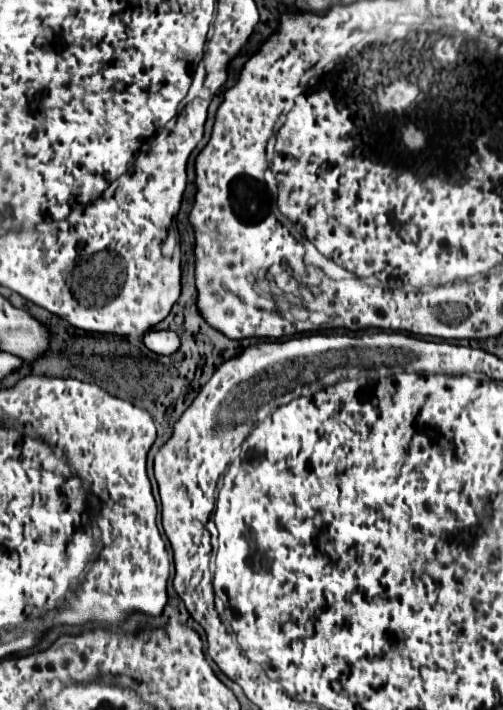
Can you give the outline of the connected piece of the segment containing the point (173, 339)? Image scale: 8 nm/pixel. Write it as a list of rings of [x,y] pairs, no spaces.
[[[150,330],[150,332],[144,334],[142,342],[144,342],[144,346],[148,350],[152,350],[156,354],[166,354],[166,356],[174,354],[178,350],[178,346],[180,346],[178,336],[174,332],[170,332],[170,330],[162,330],[162,332]]]

